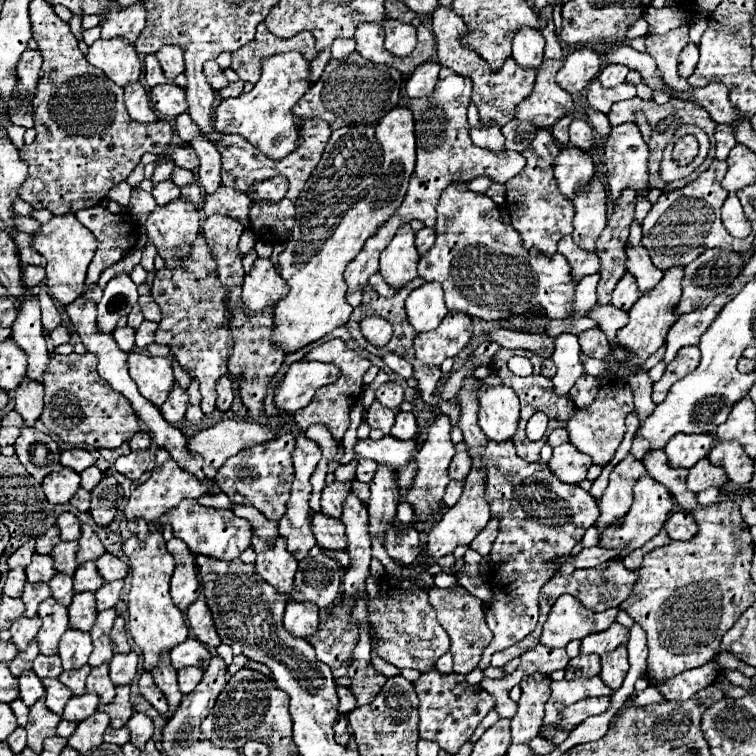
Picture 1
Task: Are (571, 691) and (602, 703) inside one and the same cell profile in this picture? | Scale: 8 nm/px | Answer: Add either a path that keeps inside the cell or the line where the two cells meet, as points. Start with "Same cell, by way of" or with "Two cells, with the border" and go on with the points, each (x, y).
Two cells, with the border (560, 728), (562, 724), (562, 711), (564, 708), (567, 708), (568, 706), (575, 704), (577, 701), (588, 699), (589, 697), (610, 697)

